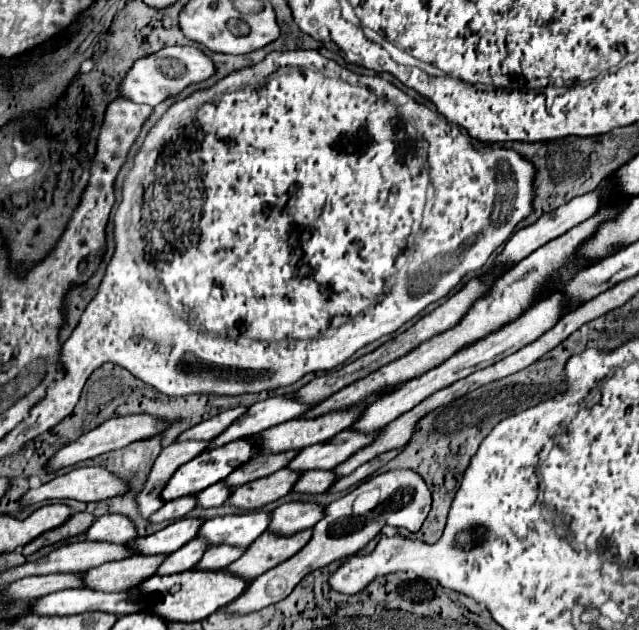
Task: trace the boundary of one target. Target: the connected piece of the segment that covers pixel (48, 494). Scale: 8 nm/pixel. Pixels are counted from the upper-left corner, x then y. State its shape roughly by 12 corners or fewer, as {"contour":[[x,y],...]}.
{"contour":[[73,468],[21,496],[99,502],[129,492],[105,468]]}

